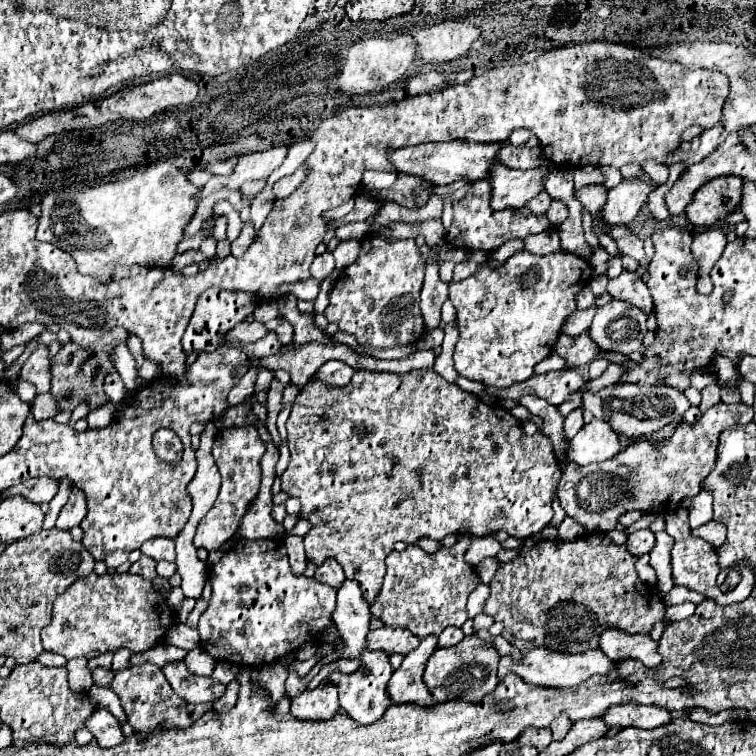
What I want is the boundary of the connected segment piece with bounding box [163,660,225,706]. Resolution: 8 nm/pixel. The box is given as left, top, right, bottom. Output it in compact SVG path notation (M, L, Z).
M177 660L177 662L169 662L163 666L163 674L169 680L171 688L189 704L201 704L201 702L215 702L223 696L225 686L219 682L213 682L211 678L203 678L203 676L195 676L191 672L187 672L185 662Z

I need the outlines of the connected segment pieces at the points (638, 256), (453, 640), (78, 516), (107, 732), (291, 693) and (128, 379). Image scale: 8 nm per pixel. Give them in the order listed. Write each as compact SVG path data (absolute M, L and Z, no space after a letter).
M611 228L611 238L619 244L619 250L635 260L643 260L645 252L643 252L643 242L629 232L629 228Z
M445 628L445 632L441 632L439 636L439 646L453 646L453 644L459 644L463 640L463 632L461 628Z
M73 486L67 504L59 512L59 518L57 518L57 524L55 526L57 528L63 528L63 530L69 530L73 526L79 526L81 520L85 518L85 512L87 512L85 494L77 486Z
M97 708L87 720L87 730L95 736L101 748L111 748L125 742L119 720L105 708Z
M290 672L285 687L287 696L294 698L307 689L307 683L302 681L296 672Z
M117 346L117 352L113 354L115 364L117 364L117 372L121 374L125 388L131 392L135 388L135 378L137 378L137 368L135 368L135 358L131 356L131 352L127 350L127 346Z

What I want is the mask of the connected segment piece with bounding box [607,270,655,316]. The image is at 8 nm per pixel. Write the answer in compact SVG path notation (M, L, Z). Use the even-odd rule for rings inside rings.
M623 270L623 274L619 278L609 280L607 292L617 300L625 300L625 302L633 304L635 308L643 310L647 316L655 316L655 308L653 308L653 300L649 296L647 284L641 280L639 274Z

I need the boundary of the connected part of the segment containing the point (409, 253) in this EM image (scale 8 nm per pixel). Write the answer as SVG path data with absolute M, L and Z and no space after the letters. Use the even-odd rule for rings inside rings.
M369 232L361 240L359 258L351 266L347 266L341 272L339 280L335 282L329 294L329 306L325 310L325 318L329 322L335 322L341 332L351 334L357 340L357 344L363 348L385 350L401 344L413 344L425 332L425 324L419 308L419 292L423 286L423 276L425 276L425 260L413 238L389 240L385 236L377 236L375 232Z

